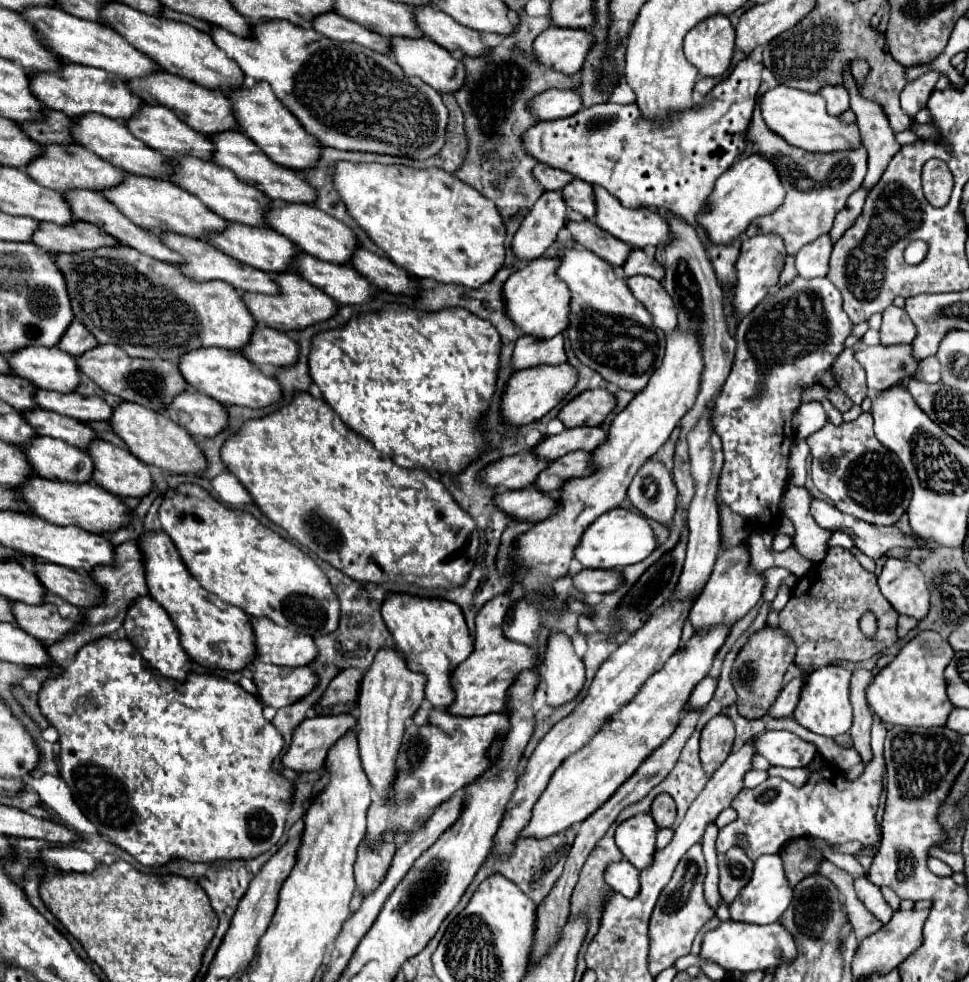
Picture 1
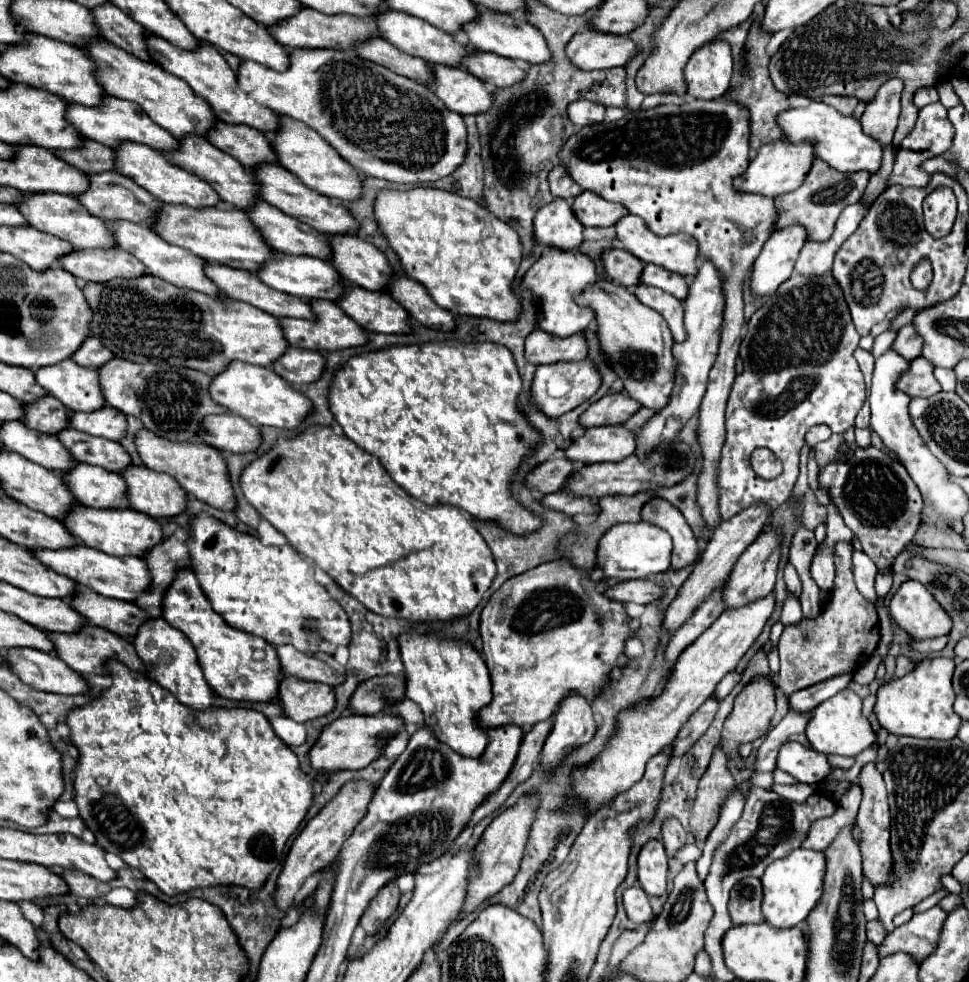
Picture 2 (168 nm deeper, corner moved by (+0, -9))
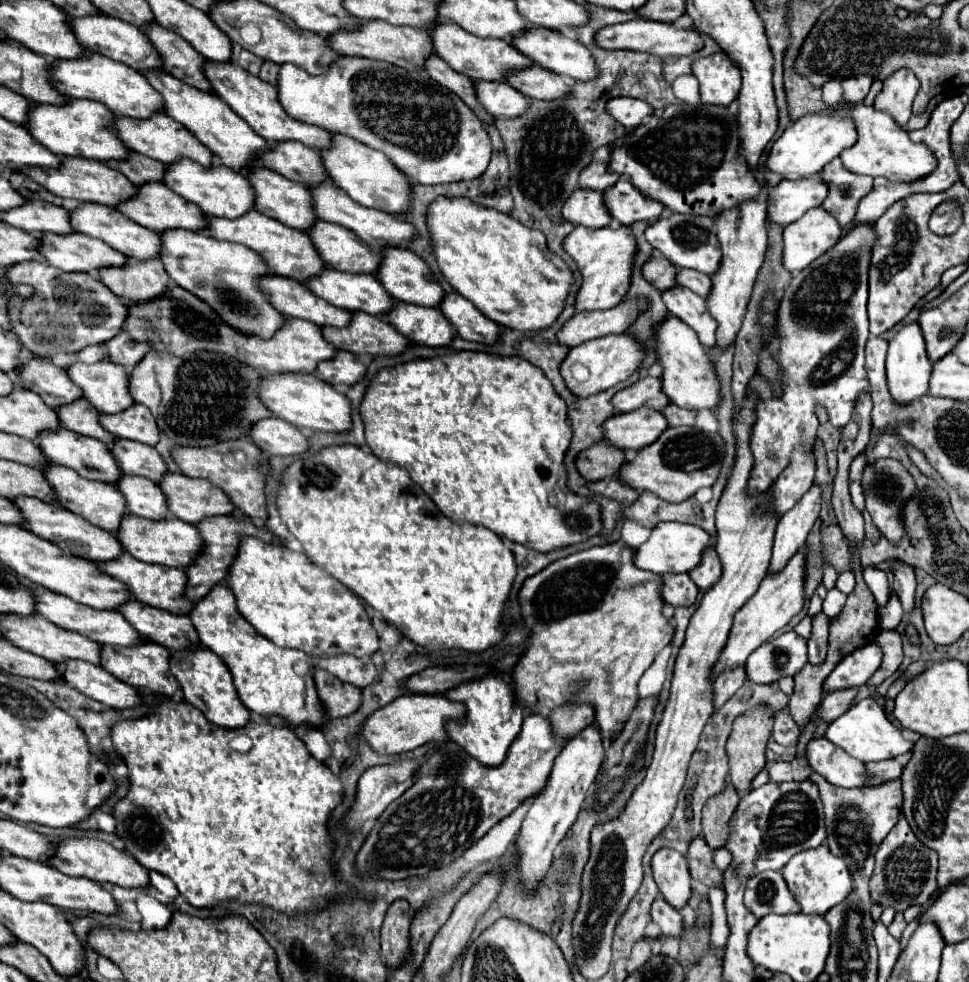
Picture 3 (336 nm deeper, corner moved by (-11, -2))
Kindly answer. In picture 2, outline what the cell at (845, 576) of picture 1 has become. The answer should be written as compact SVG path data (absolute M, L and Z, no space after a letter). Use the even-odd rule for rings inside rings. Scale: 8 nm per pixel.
M850 543L836 545L834 563L836 563L834 587L828 593L828 601L822 603L818 617L802 619L800 623L784 627L784 633L780 637L778 643L780 673L776 677L776 685L784 691L786 697L790 697L794 691L800 691L826 679L848 673L852 675L874 653L880 641L878 613L854 583Z

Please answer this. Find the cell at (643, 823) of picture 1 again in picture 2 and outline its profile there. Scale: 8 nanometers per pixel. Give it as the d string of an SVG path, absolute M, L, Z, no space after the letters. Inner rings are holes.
M650 839L638 853L638 881L648 895L666 893L668 857L660 839Z

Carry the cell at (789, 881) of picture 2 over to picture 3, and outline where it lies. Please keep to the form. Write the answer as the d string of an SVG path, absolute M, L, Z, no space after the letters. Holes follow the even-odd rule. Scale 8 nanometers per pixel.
M821 844L819 848L811 848L811 850L803 850L803 852L795 854L781 872L787 880L789 890L795 896L795 900L801 904L801 912L805 912L805 914L825 914L839 902L843 902L855 888L845 860L839 860L837 856L833 856L831 850L827 848L827 844Z

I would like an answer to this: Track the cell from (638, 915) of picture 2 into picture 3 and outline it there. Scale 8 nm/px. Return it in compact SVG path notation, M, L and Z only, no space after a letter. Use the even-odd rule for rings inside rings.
M663 898L653 902L651 918L661 928L663 936L671 936L671 938L681 938L683 936L683 918L681 918L679 910L675 910Z

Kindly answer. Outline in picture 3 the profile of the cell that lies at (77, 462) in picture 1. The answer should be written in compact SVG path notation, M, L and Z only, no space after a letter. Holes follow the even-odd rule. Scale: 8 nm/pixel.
M121 476L117 488L127 498L127 506L131 514L151 520L163 520L169 514L165 494L161 492L159 484L141 478L141 476Z

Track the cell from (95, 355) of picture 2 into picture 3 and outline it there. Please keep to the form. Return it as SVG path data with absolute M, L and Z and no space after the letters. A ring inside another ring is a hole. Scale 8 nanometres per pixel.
M127 332L117 334L115 338L111 338L109 342L105 342L105 348L109 352L111 362L133 368L135 364L139 364L139 360L143 360L143 356L147 352L151 352L151 348L147 348L147 344L139 344L135 340L131 340L131 336L127 336Z

